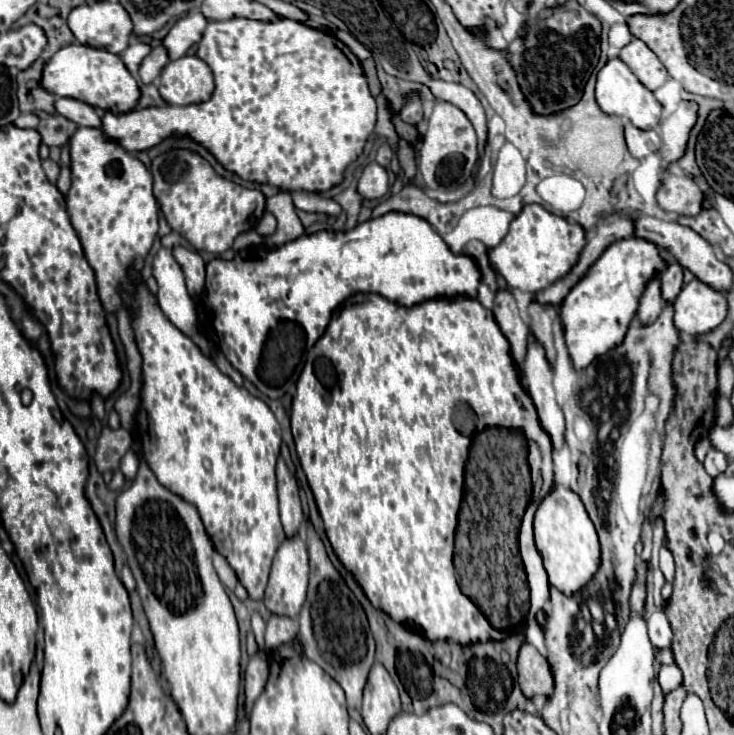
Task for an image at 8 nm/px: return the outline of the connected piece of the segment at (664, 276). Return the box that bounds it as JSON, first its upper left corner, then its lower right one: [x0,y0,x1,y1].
[659,262,683,304]

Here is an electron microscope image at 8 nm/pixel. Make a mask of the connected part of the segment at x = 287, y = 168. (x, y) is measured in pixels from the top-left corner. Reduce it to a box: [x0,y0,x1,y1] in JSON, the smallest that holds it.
[101,18,377,192]

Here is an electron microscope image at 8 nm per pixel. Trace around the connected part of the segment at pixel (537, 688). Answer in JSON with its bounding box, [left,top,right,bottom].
[517,642,553,698]

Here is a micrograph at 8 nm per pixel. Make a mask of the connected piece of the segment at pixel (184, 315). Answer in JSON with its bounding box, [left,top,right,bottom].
[153,248,197,336]

